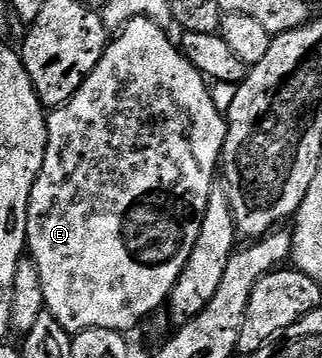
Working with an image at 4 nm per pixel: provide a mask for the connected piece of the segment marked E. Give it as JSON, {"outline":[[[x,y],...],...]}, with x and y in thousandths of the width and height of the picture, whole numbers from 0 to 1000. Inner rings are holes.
{"outline":[[[416,47],[394,70],[366,84],[370,103],[342,117],[332,140],[314,154],[314,165],[301,176],[301,187],[289,187],[289,198],[264,221],[264,232],[252,232],[252,243],[224,268],[217,282],[202,293],[186,293],[180,304],[155,307],[146,327],[146,408],[140,411],[140,444],[127,478],[115,489],[115,511],[102,511],[102,534],[90,556],[90,589],[84,592],[84,696],[90,715],[115,735],[115,757],[127,768],[127,813],[140,813],[140,863],[143,872],[165,880],[165,891],[177,891],[177,902],[189,902],[189,913],[202,913],[211,930],[230,936],[261,930],[270,919],[345,919],[354,930],[385,936],[404,933],[404,919],[419,919],[478,863],[503,866],[509,860],[519,830],[537,813],[537,802],[550,791],[550,779],[562,768],[562,757],[575,757],[575,735],[587,735],[587,712],[599,712],[599,679],[612,679],[612,654],[624,645],[624,612],[637,601],[637,578],[649,567],[649,545],[658,528],[674,517],[674,486],[686,472],[686,441],[693,439],[693,402],[705,385],[705,330],[668,296],[668,282],[655,274],[646,229],[627,204],[615,204],[599,187],[599,176],[587,176],[587,165],[568,151],[565,134],[553,123],[531,117],[534,106],[503,81],[484,59],[469,59],[457,47]]]}

